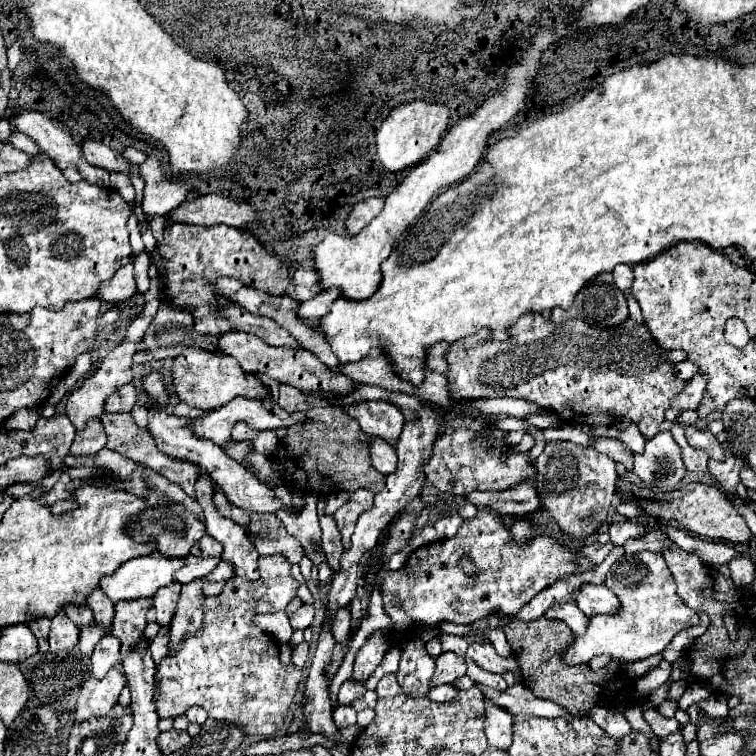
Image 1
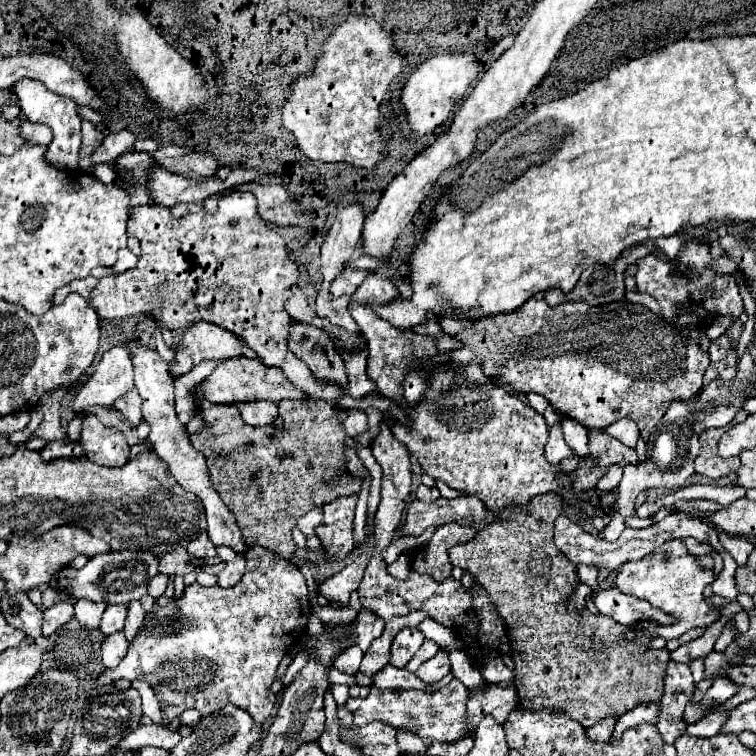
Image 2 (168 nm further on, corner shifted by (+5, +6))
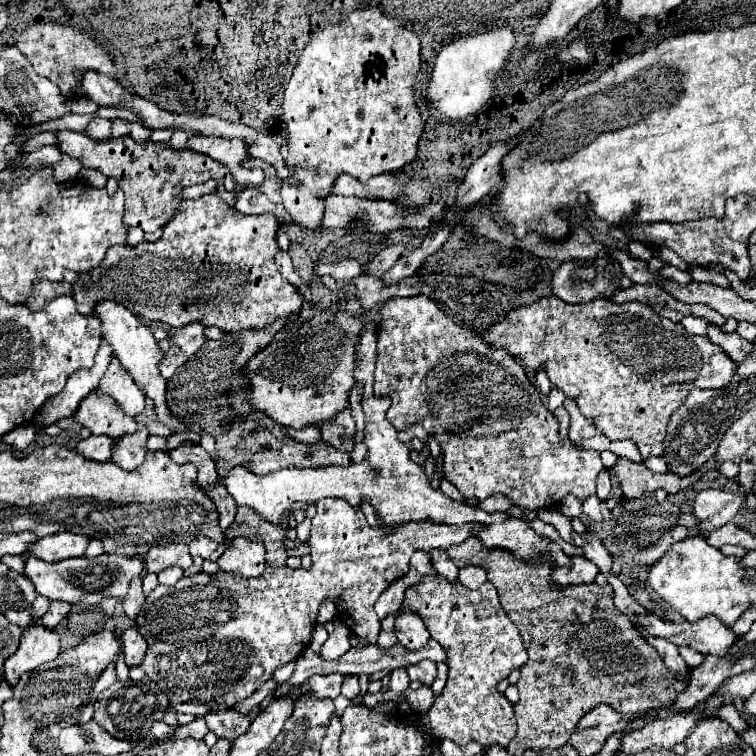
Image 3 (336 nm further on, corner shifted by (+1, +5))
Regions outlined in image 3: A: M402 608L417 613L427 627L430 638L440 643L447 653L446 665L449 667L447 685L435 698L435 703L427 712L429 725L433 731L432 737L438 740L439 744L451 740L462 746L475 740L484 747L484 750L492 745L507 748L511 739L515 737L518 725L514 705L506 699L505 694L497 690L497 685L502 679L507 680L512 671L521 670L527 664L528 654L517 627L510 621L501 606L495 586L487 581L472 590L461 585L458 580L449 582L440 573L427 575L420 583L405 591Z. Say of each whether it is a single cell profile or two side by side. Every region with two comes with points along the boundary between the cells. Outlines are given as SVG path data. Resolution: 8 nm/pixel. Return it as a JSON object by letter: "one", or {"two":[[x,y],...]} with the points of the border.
{"A":"one"}

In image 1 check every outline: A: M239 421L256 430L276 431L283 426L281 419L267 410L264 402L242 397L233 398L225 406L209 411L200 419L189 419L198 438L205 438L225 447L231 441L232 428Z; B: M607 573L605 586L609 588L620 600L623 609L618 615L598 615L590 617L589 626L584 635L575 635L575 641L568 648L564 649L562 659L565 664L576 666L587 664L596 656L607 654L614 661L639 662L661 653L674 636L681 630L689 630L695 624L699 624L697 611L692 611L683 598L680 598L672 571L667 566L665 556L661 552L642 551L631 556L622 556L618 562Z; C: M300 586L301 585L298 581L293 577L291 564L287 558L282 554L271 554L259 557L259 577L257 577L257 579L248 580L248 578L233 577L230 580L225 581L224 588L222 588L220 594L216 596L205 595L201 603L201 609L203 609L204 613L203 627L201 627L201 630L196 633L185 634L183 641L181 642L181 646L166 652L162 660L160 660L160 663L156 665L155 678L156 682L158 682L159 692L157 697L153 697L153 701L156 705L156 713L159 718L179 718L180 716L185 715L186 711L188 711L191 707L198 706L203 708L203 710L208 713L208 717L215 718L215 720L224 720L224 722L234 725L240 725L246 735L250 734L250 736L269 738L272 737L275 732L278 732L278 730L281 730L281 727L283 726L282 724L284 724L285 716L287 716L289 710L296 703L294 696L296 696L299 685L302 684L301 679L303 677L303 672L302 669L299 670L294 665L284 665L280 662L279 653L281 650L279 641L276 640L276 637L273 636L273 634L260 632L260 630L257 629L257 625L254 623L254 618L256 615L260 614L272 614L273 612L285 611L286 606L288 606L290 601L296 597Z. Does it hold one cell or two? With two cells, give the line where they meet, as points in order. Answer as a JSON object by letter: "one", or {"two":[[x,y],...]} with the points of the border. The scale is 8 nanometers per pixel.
{"A":"one","B":"one","C":"one"}

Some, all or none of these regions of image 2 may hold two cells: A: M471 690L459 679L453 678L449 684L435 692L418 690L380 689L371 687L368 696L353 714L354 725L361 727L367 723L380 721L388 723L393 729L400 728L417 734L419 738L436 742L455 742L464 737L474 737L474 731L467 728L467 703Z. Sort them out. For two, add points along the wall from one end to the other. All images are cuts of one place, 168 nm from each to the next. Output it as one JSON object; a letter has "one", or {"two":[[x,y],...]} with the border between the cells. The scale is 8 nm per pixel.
{"A":"one"}

